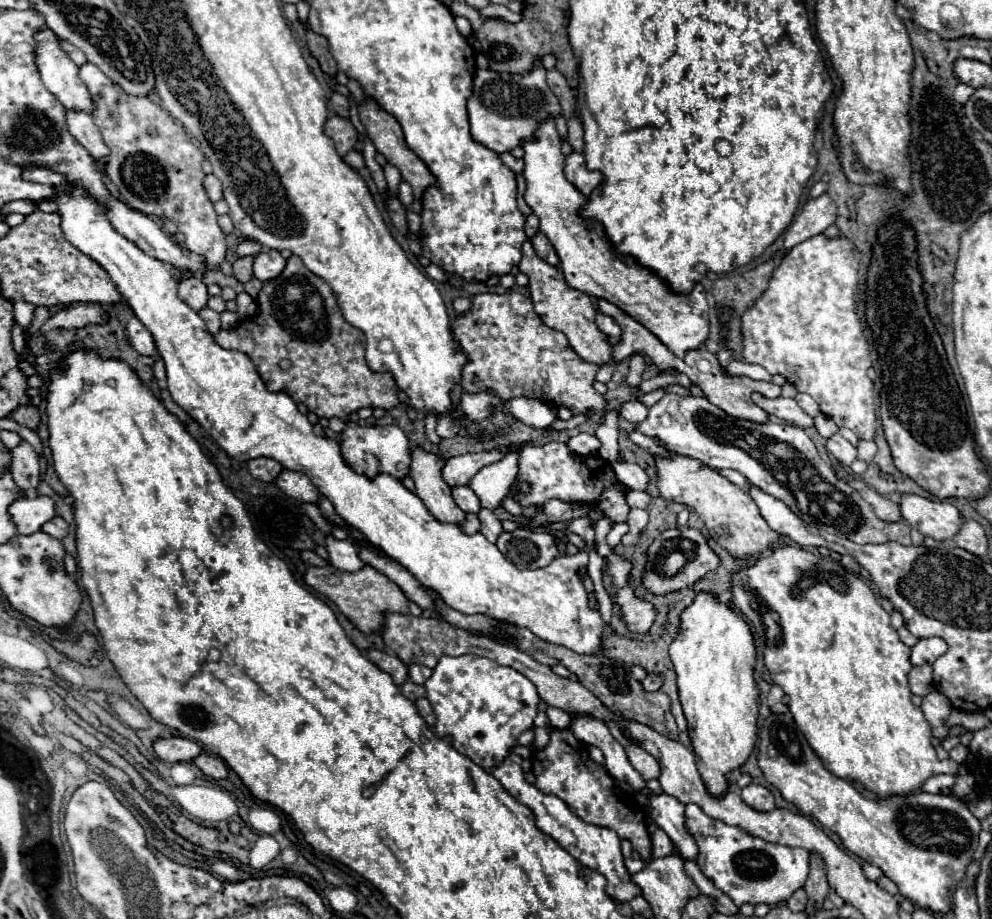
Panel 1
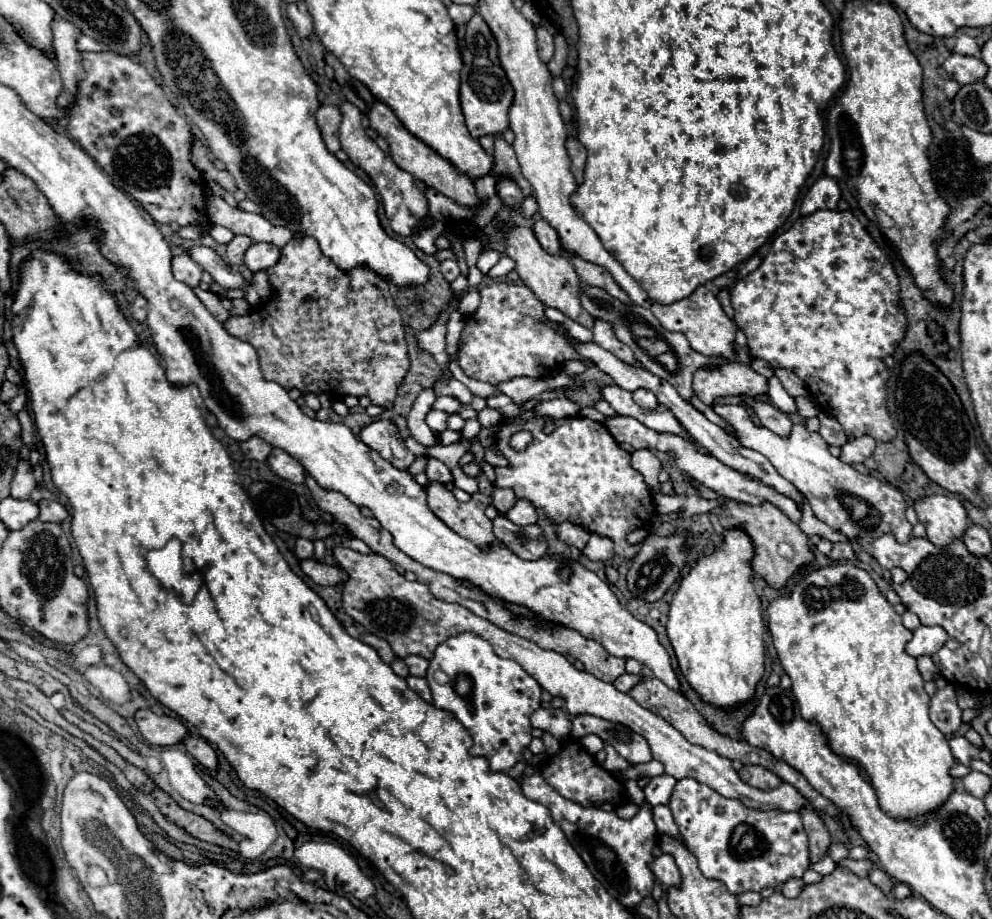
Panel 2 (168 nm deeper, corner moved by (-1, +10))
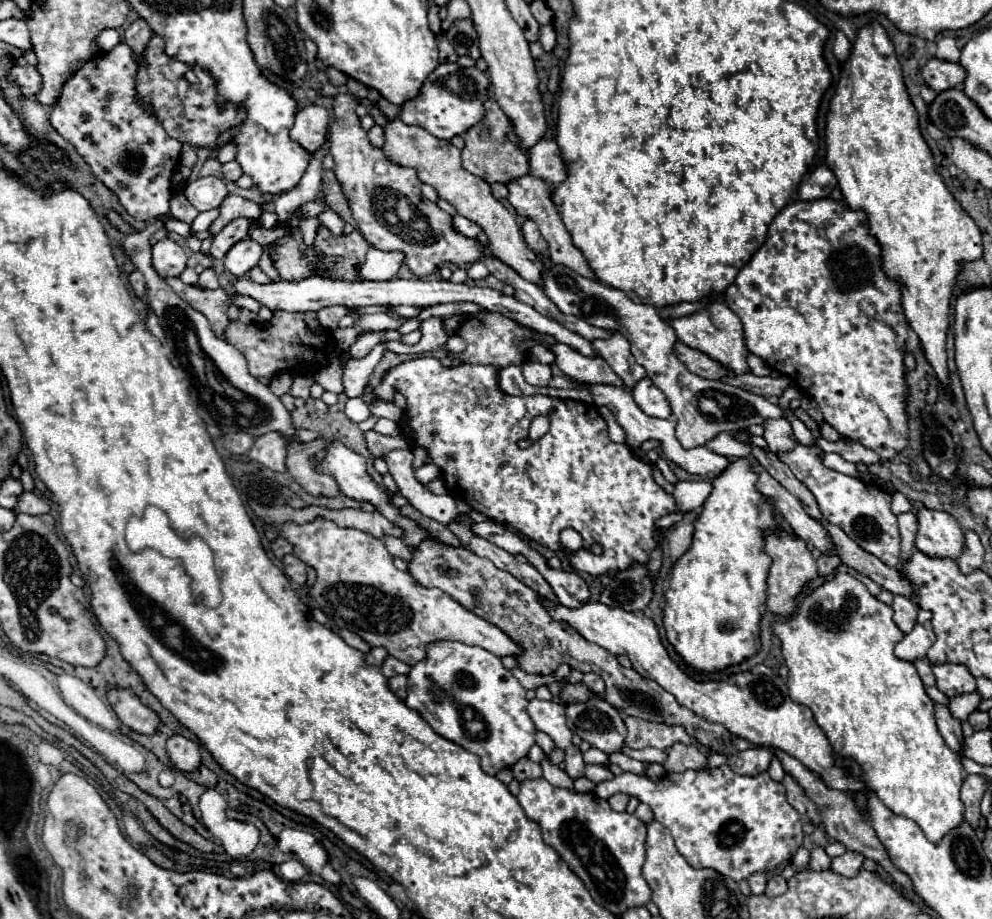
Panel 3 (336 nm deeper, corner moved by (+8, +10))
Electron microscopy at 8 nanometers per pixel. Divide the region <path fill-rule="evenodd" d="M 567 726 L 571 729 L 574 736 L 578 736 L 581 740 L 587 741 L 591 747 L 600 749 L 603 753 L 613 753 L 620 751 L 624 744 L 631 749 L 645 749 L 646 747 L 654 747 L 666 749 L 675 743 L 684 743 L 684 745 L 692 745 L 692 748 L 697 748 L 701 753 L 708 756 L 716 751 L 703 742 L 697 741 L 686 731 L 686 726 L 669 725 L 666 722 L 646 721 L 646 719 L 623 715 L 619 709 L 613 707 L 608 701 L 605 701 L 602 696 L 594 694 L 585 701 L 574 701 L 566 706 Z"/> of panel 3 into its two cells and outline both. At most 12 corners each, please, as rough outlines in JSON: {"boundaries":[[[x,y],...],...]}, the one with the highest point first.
{"boundaries":[[[594,694],[566,706],[574,736],[620,751],[623,714]],[[623,715],[624,744],[666,752],[680,742],[706,756],[716,752],[686,726]]]}

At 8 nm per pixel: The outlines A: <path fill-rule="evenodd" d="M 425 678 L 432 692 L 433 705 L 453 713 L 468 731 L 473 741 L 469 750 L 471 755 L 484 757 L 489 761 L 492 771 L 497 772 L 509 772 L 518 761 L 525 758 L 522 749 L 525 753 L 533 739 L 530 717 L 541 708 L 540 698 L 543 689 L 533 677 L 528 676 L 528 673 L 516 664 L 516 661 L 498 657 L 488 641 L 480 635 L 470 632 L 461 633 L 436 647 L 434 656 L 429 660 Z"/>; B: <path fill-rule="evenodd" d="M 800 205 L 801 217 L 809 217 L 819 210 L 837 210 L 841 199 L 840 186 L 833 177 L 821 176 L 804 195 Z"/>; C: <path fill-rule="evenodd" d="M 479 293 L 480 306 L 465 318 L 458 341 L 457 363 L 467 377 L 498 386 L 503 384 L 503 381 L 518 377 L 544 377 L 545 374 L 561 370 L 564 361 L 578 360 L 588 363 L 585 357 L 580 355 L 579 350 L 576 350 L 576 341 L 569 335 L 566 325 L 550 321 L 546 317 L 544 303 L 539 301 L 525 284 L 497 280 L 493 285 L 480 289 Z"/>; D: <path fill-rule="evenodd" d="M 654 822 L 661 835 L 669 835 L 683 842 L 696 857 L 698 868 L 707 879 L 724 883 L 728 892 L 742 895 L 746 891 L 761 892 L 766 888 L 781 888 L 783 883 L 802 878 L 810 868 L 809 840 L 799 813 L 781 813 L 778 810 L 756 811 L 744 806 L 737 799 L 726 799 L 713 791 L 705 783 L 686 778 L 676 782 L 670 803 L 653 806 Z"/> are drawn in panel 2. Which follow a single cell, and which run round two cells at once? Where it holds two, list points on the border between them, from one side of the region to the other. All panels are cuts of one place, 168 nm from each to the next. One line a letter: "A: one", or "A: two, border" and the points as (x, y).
A: one
B: one
C: one
D: two, border (667, 806), (675, 824), (682, 841)

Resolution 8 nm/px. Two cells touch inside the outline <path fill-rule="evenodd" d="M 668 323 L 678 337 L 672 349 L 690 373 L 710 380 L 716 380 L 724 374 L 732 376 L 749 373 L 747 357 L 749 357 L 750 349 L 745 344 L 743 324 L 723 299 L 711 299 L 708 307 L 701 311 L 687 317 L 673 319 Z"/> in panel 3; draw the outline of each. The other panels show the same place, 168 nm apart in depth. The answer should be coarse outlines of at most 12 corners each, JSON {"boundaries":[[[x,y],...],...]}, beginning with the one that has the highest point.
{"boundaries":[[[723,299],[668,323],[678,341],[749,373],[743,324]],[[677,340],[672,349],[699,377],[734,375],[705,353]]]}

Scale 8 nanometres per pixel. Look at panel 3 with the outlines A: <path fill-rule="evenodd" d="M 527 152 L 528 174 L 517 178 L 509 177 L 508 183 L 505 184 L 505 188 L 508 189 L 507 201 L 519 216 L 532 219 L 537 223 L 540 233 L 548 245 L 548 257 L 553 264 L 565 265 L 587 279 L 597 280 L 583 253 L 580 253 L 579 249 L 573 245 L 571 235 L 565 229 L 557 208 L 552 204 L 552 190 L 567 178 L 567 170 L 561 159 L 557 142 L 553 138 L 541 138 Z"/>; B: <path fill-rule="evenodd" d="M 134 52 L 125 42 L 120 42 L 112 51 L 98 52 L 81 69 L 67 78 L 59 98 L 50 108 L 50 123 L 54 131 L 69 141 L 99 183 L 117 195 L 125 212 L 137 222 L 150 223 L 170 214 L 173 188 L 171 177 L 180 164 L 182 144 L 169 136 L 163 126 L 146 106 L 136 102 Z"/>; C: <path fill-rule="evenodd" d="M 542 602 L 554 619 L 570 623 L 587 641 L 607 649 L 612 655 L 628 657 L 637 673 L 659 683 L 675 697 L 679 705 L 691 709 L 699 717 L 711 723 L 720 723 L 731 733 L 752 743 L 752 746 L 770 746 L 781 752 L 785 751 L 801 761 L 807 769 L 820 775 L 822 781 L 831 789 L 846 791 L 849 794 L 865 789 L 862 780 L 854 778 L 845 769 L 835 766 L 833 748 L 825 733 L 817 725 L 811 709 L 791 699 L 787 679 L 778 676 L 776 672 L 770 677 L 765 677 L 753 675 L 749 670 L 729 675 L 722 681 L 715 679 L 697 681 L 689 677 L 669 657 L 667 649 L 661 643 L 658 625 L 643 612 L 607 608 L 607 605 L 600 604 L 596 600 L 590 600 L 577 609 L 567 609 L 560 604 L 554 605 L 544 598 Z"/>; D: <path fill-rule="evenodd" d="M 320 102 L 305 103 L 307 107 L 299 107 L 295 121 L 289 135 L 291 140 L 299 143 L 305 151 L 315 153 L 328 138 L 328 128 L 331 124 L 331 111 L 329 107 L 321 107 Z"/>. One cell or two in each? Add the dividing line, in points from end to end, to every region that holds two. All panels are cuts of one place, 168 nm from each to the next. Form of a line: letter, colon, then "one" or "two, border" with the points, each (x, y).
A: two, border (527, 174), (544, 180), (552, 189)
B: one
C: one
D: one

